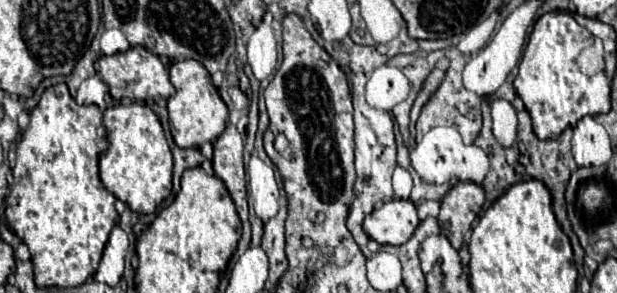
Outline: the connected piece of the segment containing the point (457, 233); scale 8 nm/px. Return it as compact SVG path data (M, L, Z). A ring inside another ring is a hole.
M472 181L456 183L450 193L446 193L438 225L442 235L448 237L454 249L460 249L464 245L464 235L472 229L474 219L478 217L484 203L484 189Z

